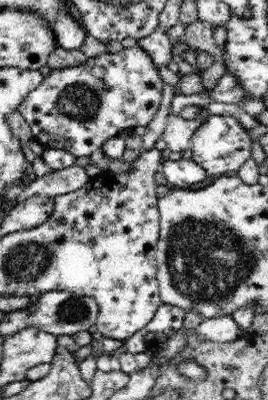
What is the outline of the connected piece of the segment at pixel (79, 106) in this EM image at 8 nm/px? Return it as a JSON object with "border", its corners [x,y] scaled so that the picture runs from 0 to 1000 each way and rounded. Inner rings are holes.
{"border":[[[515,110],[504,118],[459,120],[433,135],[403,130],[336,145],[299,165],[194,173],[149,215],[112,230],[63,278],[90,293],[119,323],[123,348],[164,368],[224,373],[276,390],[340,390],[373,375],[388,355],[437,343],[455,325],[500,325],[515,315],[545,318],[593,283],[608,253],[612,205],[578,158],[552,133]],[[351,165],[388,170],[388,195],[351,193]]]}

